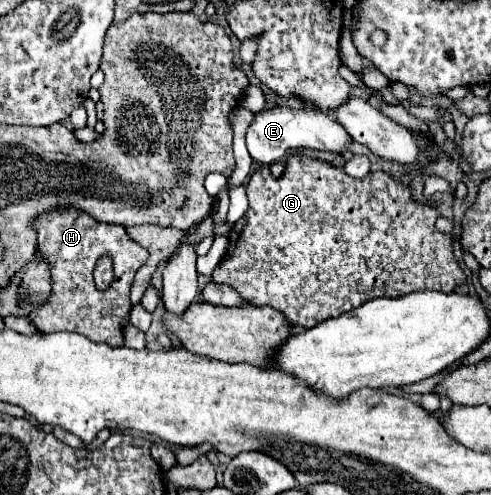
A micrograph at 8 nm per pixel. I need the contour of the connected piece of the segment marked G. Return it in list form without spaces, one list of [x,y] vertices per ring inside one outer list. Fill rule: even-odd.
[[[290,155],[288,161],[286,161],[286,169],[282,173],[282,177],[274,179],[270,175],[270,169],[264,165],[262,169],[258,169],[248,185],[246,185],[246,193],[248,193],[248,201],[250,201],[250,207],[248,211],[244,213],[244,217],[232,225],[232,231],[228,235],[228,251],[224,255],[224,259],[220,261],[220,265],[214,269],[212,273],[212,281],[216,283],[226,283],[230,287],[234,287],[234,291],[238,291],[238,295],[242,295],[242,299],[248,299],[250,305],[270,305],[274,307],[276,311],[282,311],[282,315],[286,315],[288,323],[294,325],[294,327],[304,327],[304,329],[310,329],[326,319],[332,319],[332,317],[338,317],[342,313],[348,313],[350,309],[370,301],[370,299],[378,299],[378,297],[400,297],[400,295],[408,295],[408,293],[414,293],[414,291],[422,291],[422,289],[430,289],[430,291],[442,291],[442,293],[450,293],[450,291],[456,291],[458,285],[464,285],[468,283],[466,279],[466,273],[464,269],[460,267],[460,261],[454,253],[454,247],[452,247],[452,235],[450,235],[450,241],[448,241],[448,233],[440,233],[436,231],[434,227],[434,221],[436,217],[440,215],[436,209],[428,207],[426,203],[420,203],[420,201],[414,201],[410,197],[410,189],[398,181],[394,181],[390,175],[386,175],[384,171],[374,171],[370,175],[366,175],[364,179],[354,179],[350,175],[346,175],[342,169],[334,169],[330,167],[328,163],[324,161],[318,161],[318,159],[310,159],[306,155]]]

